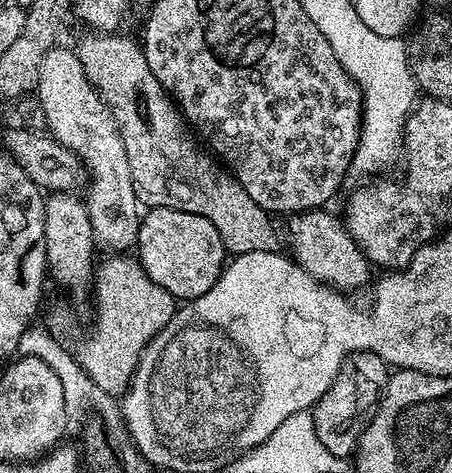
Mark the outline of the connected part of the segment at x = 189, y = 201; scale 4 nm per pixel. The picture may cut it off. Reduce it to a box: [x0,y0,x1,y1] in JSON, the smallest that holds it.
[75,32,277,256]

